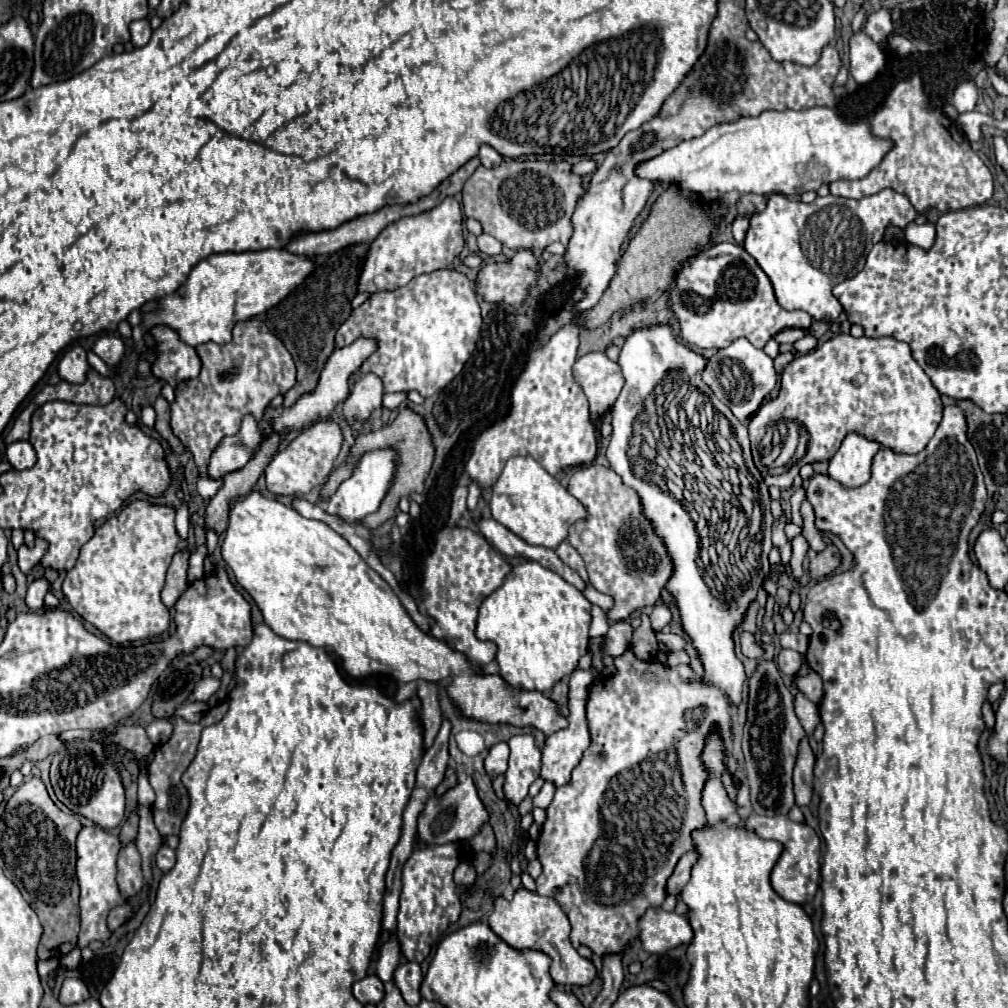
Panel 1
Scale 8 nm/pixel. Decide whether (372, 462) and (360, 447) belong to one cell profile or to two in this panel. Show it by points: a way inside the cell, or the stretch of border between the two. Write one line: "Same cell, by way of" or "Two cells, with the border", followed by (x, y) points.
Two cells, with the border (349, 477), (352, 476), (360, 459), (366, 453), (392, 448), (397, 451), (398, 462), (391, 483)

